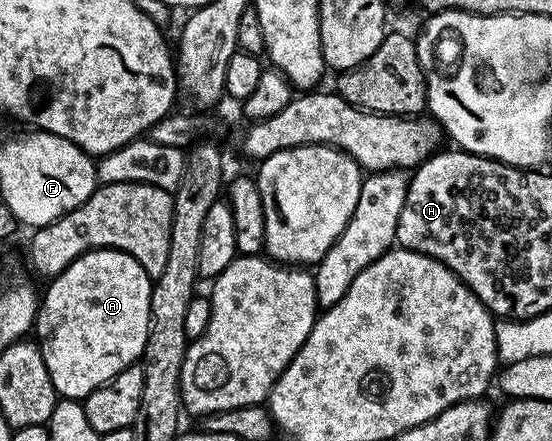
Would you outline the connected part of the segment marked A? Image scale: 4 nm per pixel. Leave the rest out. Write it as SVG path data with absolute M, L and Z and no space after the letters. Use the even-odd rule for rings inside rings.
M89 251L59 275L45 284L38 305L36 342L42 350L48 377L64 399L84 401L93 391L116 378L125 367L133 367L141 360L142 350L148 341L150 324L150 289L152 276L132 257L123 251Z

